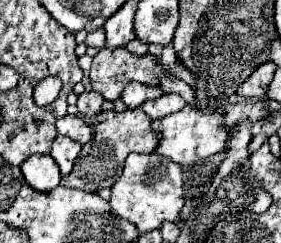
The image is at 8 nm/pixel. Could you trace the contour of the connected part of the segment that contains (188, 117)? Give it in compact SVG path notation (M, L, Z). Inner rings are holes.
M187 105L187 107L183 107L183 111L177 111L175 115L167 115L163 119L151 121L151 129L159 135L159 145L157 145L155 153L159 153L179 165L193 165L199 159L207 159L207 157L223 151L227 141L231 139L231 135L227 135L227 131L223 131L219 127L221 117L223 117L221 113L203 115L203 111L195 111L195 107Z

